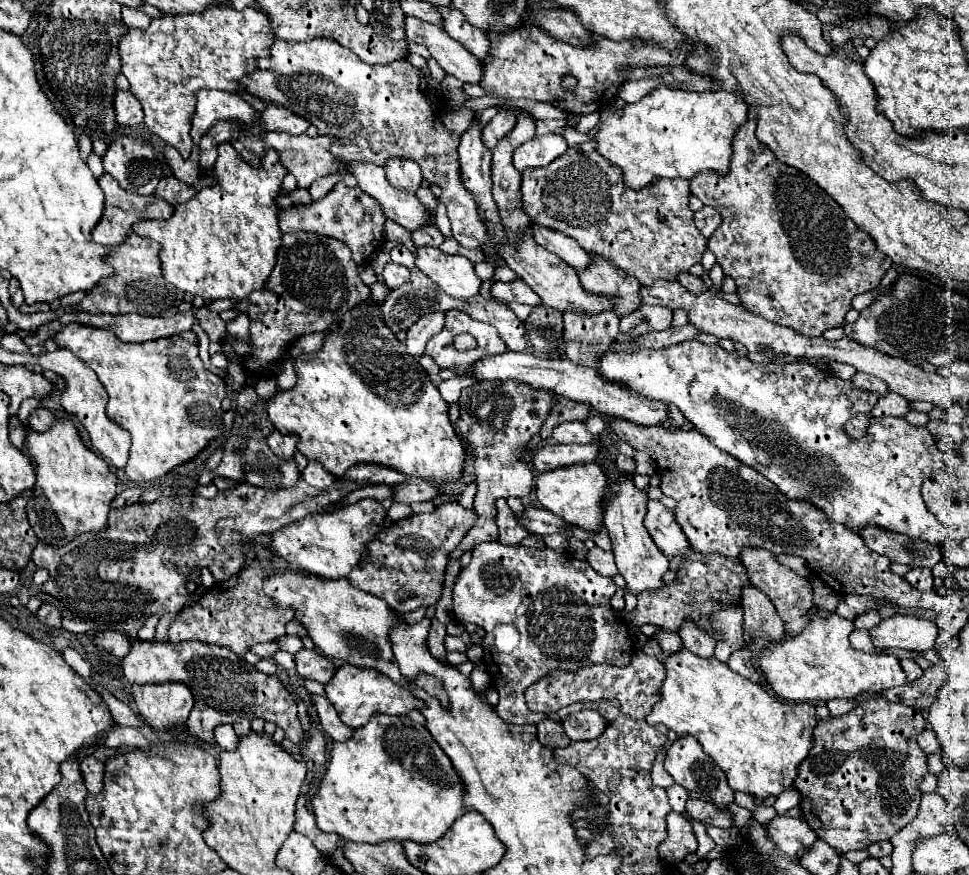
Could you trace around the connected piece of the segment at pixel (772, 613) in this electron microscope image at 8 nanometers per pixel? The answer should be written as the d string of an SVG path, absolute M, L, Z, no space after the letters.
M743 585L741 605L745 609L743 629L747 643L751 643L751 639L761 639L761 643L765 643L769 637L777 639L783 635L783 621L777 617L775 605L767 599L767 595L763 595L763 591L755 589L753 585Z

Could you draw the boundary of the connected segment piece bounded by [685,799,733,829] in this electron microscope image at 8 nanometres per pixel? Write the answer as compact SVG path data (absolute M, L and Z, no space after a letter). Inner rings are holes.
M687 799L687 815L695 821L703 821L703 823L711 823L717 827L731 827L731 813L729 811L721 811L711 803L711 801L703 801L703 799ZM723 817L723 819L721 819Z

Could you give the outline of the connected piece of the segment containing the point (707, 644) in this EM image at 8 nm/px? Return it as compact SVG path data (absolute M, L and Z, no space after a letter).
M683 623L683 627L679 627L679 635L683 639L685 649L689 649L705 659L713 655L713 639L705 631L699 631L699 627L695 627L695 623Z

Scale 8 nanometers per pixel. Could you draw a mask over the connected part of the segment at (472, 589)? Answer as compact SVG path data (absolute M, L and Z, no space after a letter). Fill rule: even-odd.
M499 541L481 543L473 549L473 559L467 567L463 567L453 585L453 615L463 623L475 623L485 629L483 651L485 665L493 677L493 683L499 691L499 705L495 711L507 723L539 723L537 715L525 705L525 689L533 685L539 677L551 673L553 669L579 669L591 663L609 663L623 667L631 661L633 643L627 635L627 625L619 623L611 613L609 599L615 593L615 583L609 577L599 575L587 561L577 561L567 553L559 553L551 547L535 549L525 545L501 545ZM501 623L515 625L519 631L519 645L515 651L501 651L495 645L495 629Z

